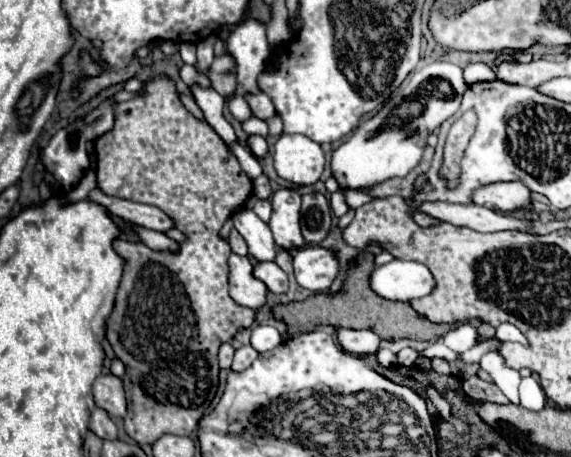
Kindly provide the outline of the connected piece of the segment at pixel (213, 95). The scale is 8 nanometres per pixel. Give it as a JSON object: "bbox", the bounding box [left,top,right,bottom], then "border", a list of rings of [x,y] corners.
{"bbox":[189,83,237,145],"border":[[[197,83],[191,85],[189,89],[191,89],[193,97],[195,97],[195,103],[197,103],[199,109],[203,111],[205,121],[219,133],[219,137],[221,137],[227,145],[235,143],[235,141],[237,141],[235,131],[233,131],[233,127],[229,125],[229,121],[223,117],[223,105],[225,105],[223,97],[221,97],[215,89],[211,89],[211,87],[205,89],[205,87],[197,85]]]}

